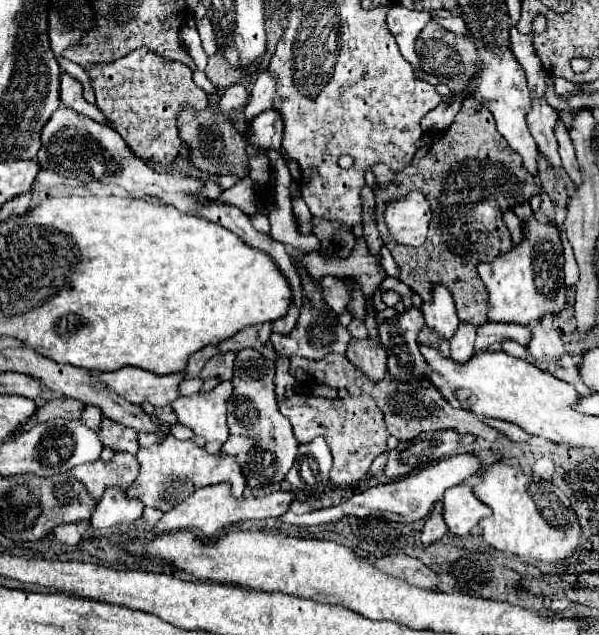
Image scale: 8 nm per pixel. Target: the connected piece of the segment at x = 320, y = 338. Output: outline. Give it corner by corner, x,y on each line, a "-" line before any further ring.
304,305
300,309
300,317
298,317
298,323
296,323
296,329
292,329
292,333
288,335
282,335
282,333
272,333
270,335
270,341
274,345
274,349
284,355
284,357
292,357
292,355
300,355
306,359
322,359
324,355
336,351
336,353
344,353
346,347
348,347
348,341
352,339
352,335
348,333
346,327
342,327
338,323
338,315
328,307
328,305
322,305
320,311
322,313
310,313
312,307
310,305

